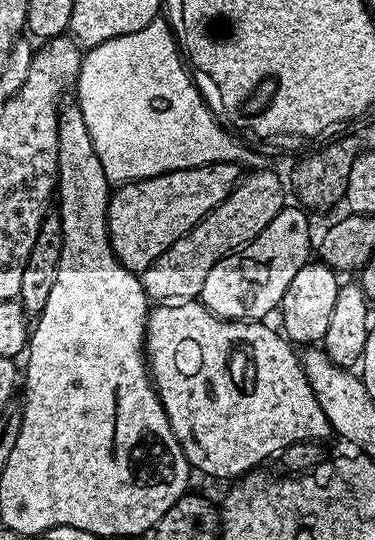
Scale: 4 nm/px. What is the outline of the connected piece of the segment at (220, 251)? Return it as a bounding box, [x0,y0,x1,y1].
[140,168,287,302]

